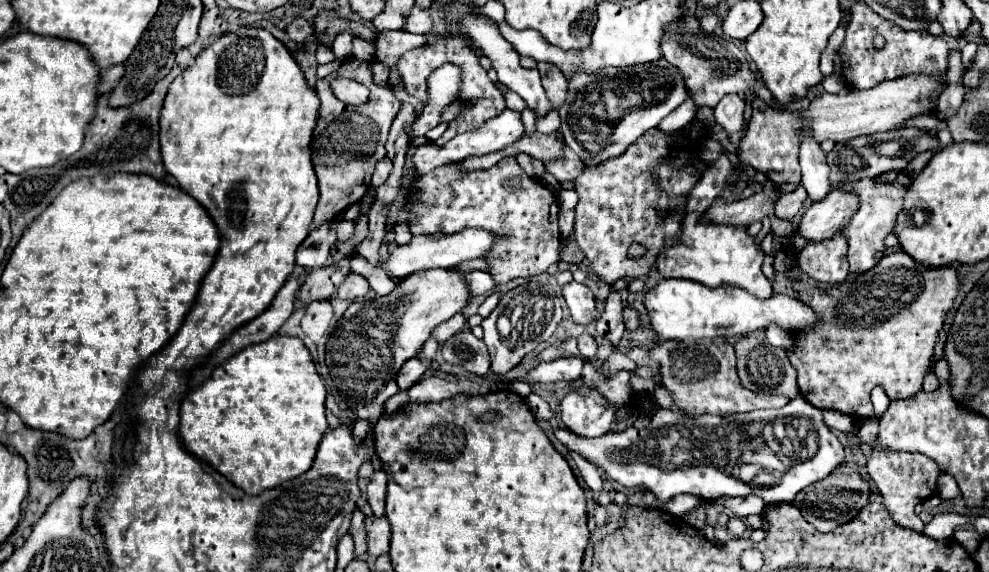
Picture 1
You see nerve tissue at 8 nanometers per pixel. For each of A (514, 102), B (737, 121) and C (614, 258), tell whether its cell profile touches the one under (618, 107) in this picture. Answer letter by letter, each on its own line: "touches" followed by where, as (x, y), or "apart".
A: apart
B: apart
C: touches (625, 150)

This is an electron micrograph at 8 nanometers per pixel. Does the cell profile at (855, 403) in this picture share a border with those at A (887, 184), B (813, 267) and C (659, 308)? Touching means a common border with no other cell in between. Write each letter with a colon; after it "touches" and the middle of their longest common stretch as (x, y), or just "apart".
A: touches (871, 268)
B: touches (841, 282)
C: touches (814, 310)

